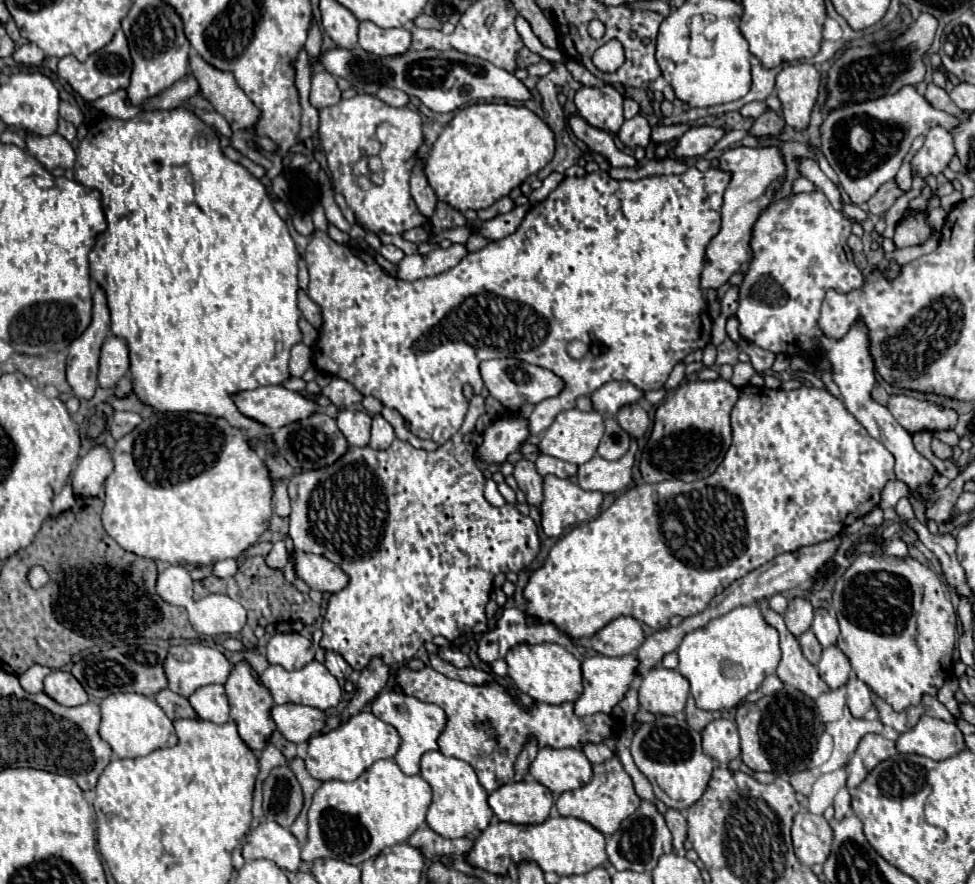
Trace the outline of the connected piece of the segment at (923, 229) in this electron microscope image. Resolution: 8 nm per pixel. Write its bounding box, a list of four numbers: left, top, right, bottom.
[894,213,932,247]

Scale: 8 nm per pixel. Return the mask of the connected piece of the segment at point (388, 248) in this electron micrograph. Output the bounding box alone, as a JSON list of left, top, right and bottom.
[380,245,404,263]

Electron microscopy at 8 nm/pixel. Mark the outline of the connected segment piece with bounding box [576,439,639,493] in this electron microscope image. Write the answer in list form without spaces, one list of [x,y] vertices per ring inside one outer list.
[[[632,439],[628,453],[618,461],[606,461],[600,455],[594,455],[588,463],[578,467],[578,485],[586,491],[600,493],[624,491],[632,481],[632,463],[638,448],[637,440]]]

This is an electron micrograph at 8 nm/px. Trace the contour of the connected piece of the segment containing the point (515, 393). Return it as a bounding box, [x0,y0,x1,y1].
[480,357,564,409]

